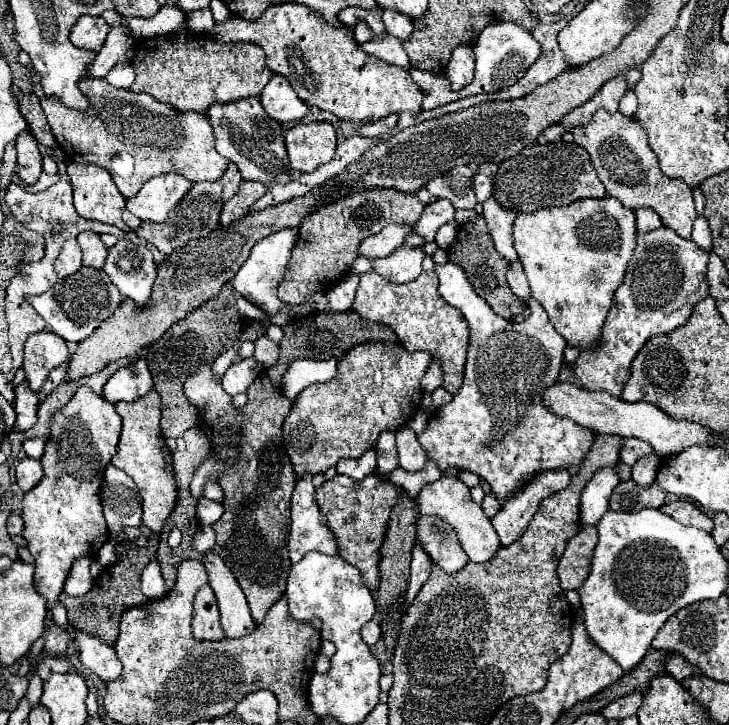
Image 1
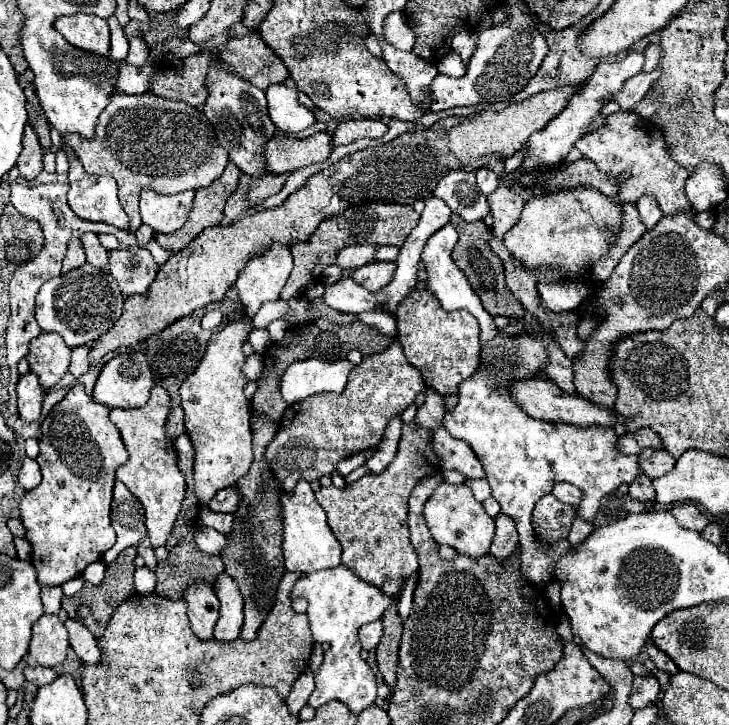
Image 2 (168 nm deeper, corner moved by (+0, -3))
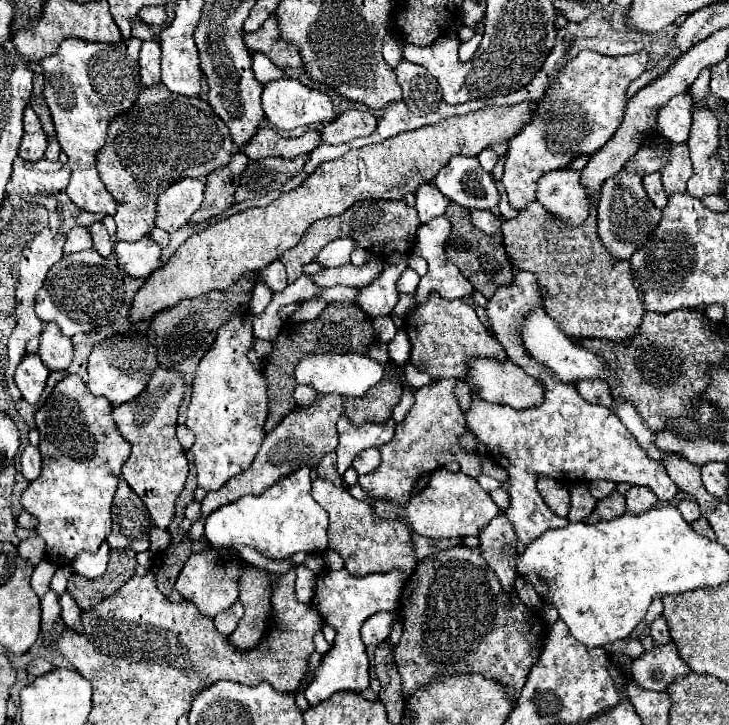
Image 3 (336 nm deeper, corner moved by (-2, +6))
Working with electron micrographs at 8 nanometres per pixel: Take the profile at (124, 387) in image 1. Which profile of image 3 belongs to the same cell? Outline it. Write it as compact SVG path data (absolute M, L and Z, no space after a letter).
M143 333L113 335L91 349L87 357L87 373L89 373L87 387L93 395L103 395L113 405L121 405L133 401L147 387L155 367L157 367L155 347L147 341Z

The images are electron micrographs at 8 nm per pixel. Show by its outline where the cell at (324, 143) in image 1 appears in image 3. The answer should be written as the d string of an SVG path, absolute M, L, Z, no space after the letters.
M259 127L255 135L245 143L239 151L243 151L249 159L265 159L265 157L299 157L311 153L319 145L319 133L307 131L297 139L281 137L275 129Z

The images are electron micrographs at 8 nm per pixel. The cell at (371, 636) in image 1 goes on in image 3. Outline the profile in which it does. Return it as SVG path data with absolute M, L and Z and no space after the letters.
M381 611L381 613L375 613L371 615L363 627L361 627L361 639L365 645L379 645L383 643L389 633L391 633L391 627L393 627L393 613L389 611Z

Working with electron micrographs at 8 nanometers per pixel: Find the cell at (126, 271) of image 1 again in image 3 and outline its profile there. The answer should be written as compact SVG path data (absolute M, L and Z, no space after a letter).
M147 235L135 243L121 241L115 245L119 267L133 277L149 277L159 267L161 247Z

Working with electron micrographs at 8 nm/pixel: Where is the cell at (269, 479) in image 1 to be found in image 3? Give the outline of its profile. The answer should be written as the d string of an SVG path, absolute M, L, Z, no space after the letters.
M251 565L245 567L241 579L241 595L239 601L245 607L245 615L239 621L237 629L227 637L227 641L237 651L255 649L259 639L267 629L267 613L269 613L269 573L263 569L255 569Z

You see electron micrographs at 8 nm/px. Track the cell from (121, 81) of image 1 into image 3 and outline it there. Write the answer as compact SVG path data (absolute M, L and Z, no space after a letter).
M145 41L141 45L141 79L147 87L161 83L161 47L157 41Z

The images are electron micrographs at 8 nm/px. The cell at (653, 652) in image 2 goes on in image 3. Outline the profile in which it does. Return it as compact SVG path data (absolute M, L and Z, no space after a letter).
M659 615L659 617L649 625L649 629L651 629L651 637L653 637L653 641L655 641L657 645L665 645L665 643L671 641L669 627L667 627L667 621L665 621L663 615Z

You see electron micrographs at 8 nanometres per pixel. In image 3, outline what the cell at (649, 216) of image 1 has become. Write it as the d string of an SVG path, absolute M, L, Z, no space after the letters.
M659 173L645 175L645 177L643 177L643 185L645 185L645 191L647 191L649 199L655 203L655 207L665 209L665 205L667 205L667 193L663 191L661 175L659 175Z

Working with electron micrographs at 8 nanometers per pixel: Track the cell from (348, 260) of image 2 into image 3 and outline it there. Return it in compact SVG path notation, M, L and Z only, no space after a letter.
M337 239L327 247L323 247L319 255L315 255L313 263L319 263L321 267L341 267L349 263L349 255L353 249L355 249L355 243L351 243L351 239Z

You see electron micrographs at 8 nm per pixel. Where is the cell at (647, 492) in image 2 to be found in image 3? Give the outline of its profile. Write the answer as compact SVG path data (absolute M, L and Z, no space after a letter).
M631 487L625 499L627 499L627 513L633 513L633 515L641 515L657 503L655 495L651 495L647 487Z

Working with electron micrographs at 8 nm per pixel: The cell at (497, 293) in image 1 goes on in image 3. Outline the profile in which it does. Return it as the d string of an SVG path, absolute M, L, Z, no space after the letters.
M451 203L447 207L445 217L451 221L451 235L449 235L447 243L445 243L447 259L459 267L459 271L463 273L463 277L479 293L483 293L487 299L491 299L491 295L495 293L497 287L507 285L507 283L513 281L513 267L511 267L511 261L509 261L509 257L505 253L501 235L485 235L483 231L479 231L471 223L469 211L463 209L463 207L459 207L457 203Z

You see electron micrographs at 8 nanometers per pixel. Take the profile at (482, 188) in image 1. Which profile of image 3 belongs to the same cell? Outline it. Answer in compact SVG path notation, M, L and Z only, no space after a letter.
M487 147L487 149L483 149L483 151L481 151L481 153L477 155L477 157L479 157L479 163L481 163L481 167L483 167L485 171L489 171L489 173L493 171L493 167L495 167L495 163L499 161L499 155L497 155L497 153L495 153L495 151L491 149L491 147Z

